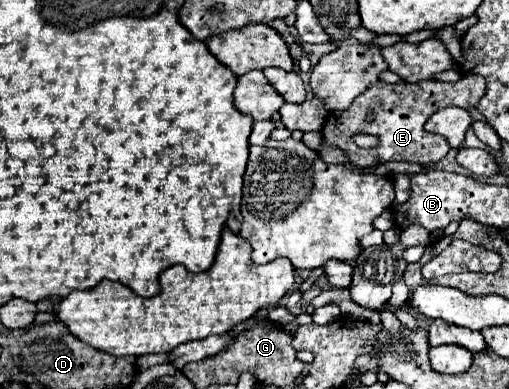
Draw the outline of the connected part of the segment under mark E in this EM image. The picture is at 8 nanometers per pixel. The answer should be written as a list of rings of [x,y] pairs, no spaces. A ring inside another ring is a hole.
[[[466,76],[460,82],[446,84],[438,80],[422,80],[418,84],[410,82],[398,82],[398,84],[388,84],[378,80],[378,84],[370,84],[362,96],[350,104],[348,110],[344,112],[330,112],[326,118],[326,124],[322,128],[322,136],[330,146],[338,146],[346,152],[352,164],[360,168],[376,166],[380,162],[388,160],[406,160],[406,162],[430,162],[436,164],[440,162],[450,146],[442,136],[432,136],[430,132],[424,130],[424,122],[440,108],[444,106],[464,106],[464,108],[474,108],[476,102],[486,94],[486,80],[482,76]],[[374,114],[374,118],[368,122],[366,118]],[[356,132],[366,132],[372,136],[378,136],[378,146],[376,148],[358,148],[352,144],[352,134]]]

